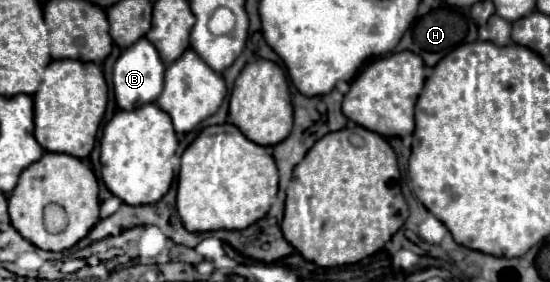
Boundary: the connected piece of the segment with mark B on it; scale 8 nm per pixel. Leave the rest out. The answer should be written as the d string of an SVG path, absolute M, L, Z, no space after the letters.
M148 39L136 41L132 47L124 49L114 65L114 95L120 109L136 109L140 105L146 105L148 101L156 101L160 95L162 83L164 83L164 63L160 61L160 55L156 53L156 47Z

